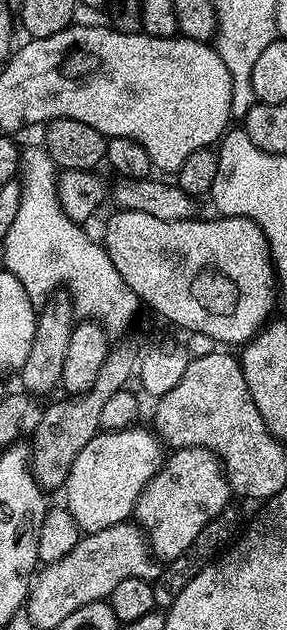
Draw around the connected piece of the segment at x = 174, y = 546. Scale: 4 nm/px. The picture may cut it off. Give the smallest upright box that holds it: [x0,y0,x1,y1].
[134,448,232,562]

